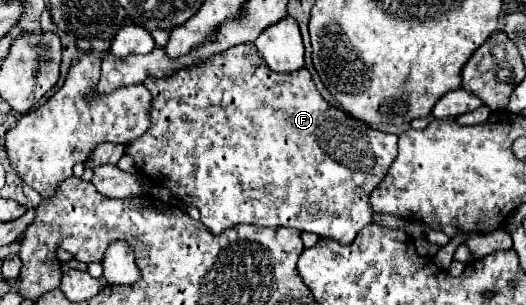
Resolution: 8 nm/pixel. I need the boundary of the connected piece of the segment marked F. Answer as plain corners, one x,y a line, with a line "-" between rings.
243,43
243,45
231,47
223,53
205,57
197,65
183,67
169,77
147,77
143,85
149,89
149,93
153,97
153,101
151,101
151,127
139,139
125,145
125,153
129,157
133,157
137,171
143,173
147,179
151,179
155,185
167,187
171,191
171,195
175,199
179,199
181,203
197,207
201,213
201,223
213,235
219,235
221,231
225,231
233,225
239,225
239,223
253,223
253,225
263,225
263,227
265,225
267,227
295,227
299,231
311,231
311,233
317,233
319,237
329,237
329,239
335,239
335,241
347,245
355,239
359,229
373,223
375,211
369,203
369,195
383,181
393,159
397,157
397,135
371,129
369,125
365,125
365,123
349,117
341,109
329,105
315,89
315,83
311,81
311,73
305,67
299,71
293,71
291,75
289,73
273,73
263,63
263,59
259,59
255,45

